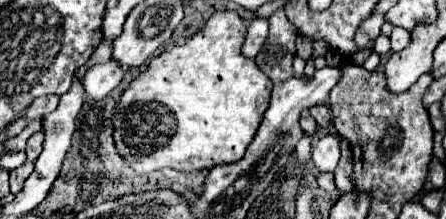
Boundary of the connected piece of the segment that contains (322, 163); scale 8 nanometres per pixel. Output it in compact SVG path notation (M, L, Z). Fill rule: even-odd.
M326 134L312 148L312 160L320 172L334 172L340 160L340 136Z

